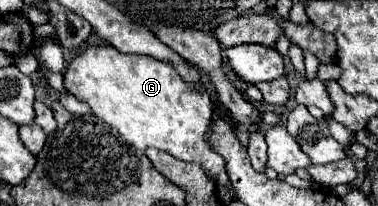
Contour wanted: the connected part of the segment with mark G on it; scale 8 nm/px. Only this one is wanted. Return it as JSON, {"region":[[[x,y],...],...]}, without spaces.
{"region":[[[110,44],[88,46],[66,66],[64,88],[80,102],[86,102],[92,114],[118,130],[134,148],[146,150],[154,146],[178,160],[196,162],[216,182],[216,186],[230,190],[222,156],[210,150],[204,140],[214,116],[210,94],[186,84],[170,64],[150,56],[122,54]]]}

